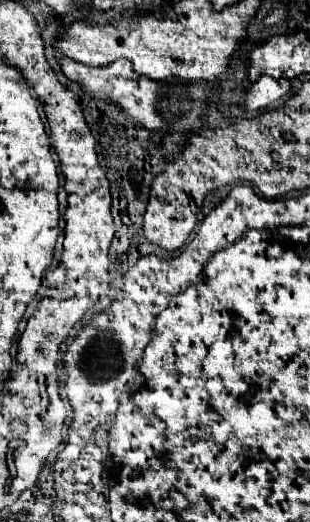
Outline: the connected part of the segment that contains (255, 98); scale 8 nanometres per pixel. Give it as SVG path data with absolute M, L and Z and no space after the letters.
M260 76L248 88L248 94L242 100L242 104L250 110L258 110L258 108L264 108L264 106L272 104L274 100L282 98L288 92L290 92L290 82L288 80L272 80L272 78Z

